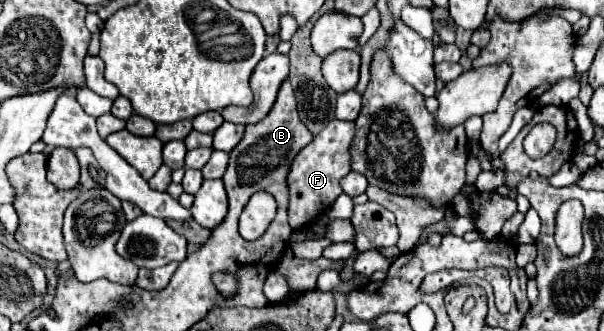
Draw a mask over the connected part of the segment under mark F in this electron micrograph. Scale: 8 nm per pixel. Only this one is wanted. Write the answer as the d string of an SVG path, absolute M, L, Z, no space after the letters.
M331 120L317 136L313 136L311 144L301 148L299 156L295 156L289 174L287 174L287 188L289 188L289 226L293 230L301 230L315 222L319 214L325 214L331 204L343 194L339 180L351 170L349 162L349 144L355 136L355 124L343 120Z

